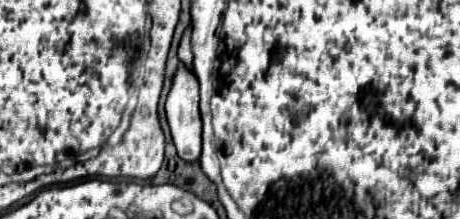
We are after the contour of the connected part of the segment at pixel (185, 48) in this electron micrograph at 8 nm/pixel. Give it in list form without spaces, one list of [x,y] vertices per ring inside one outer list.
[[[187,31],[187,33],[183,35],[181,45],[179,45],[179,61],[185,63],[187,67],[191,67],[191,59],[193,59],[193,55],[191,55],[191,33]]]

